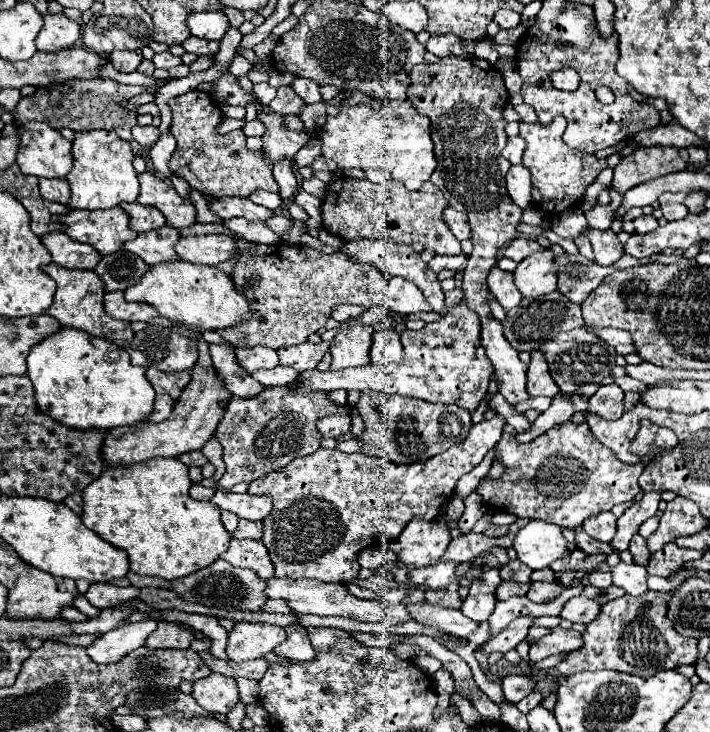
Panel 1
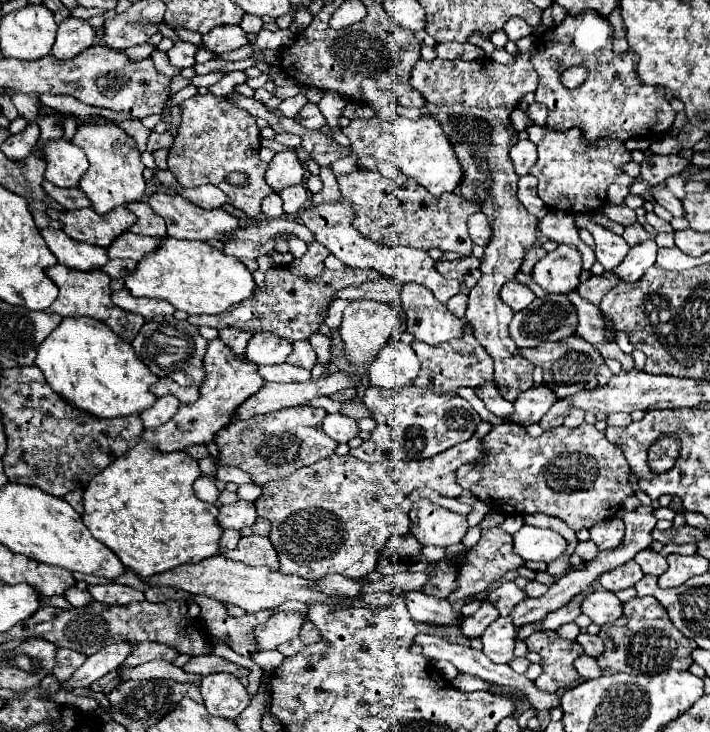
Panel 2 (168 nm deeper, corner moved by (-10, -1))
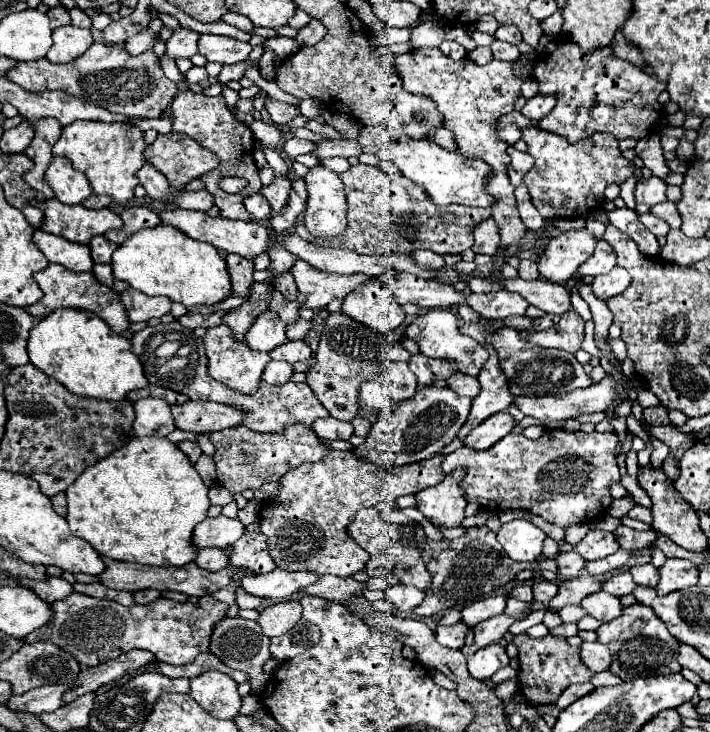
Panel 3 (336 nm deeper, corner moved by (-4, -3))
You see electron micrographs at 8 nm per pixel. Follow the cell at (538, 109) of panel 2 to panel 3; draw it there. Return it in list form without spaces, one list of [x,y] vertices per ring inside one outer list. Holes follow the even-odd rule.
[[[536,94],[534,98],[530,98],[526,102],[526,106],[522,108],[522,114],[528,116],[528,118],[532,118],[532,120],[540,120],[546,114],[550,114],[554,106],[556,106],[556,98],[544,96],[544,94]]]

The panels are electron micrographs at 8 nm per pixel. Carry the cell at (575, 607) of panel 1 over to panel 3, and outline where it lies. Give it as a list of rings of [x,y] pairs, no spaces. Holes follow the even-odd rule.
[[[600,590],[600,592],[596,592],[596,594],[590,594],[588,598],[584,598],[582,600],[582,608],[590,614],[590,616],[594,616],[596,620],[600,620],[600,622],[610,622],[610,620],[614,620],[614,618],[618,618],[620,614],[622,614],[622,604],[620,604],[620,600],[616,598],[616,596],[612,596],[612,594],[608,594],[608,592],[604,592],[604,590]]]

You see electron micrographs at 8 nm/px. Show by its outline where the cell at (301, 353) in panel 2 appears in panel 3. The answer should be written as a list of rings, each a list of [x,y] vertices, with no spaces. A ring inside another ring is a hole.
[[[288,340],[284,346],[278,346],[276,350],[272,350],[270,356],[272,360],[284,360],[284,362],[294,364],[298,360],[310,360],[312,350],[302,340]]]

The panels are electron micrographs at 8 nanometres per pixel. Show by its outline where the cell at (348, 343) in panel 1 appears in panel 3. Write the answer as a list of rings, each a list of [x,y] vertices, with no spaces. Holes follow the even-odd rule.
[[[370,278],[364,286],[352,290],[344,298],[342,312],[358,322],[364,322],[368,328],[380,334],[398,328],[406,318],[392,288],[386,286],[380,278]]]

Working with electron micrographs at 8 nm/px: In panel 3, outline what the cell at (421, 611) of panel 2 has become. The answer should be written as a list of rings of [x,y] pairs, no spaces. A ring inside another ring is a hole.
[[[392,584],[390,588],[386,588],[386,598],[402,612],[412,612],[422,602],[424,592],[406,584]]]

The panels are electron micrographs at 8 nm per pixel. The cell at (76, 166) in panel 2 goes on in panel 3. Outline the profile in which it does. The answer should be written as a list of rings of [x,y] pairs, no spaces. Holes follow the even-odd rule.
[[[54,158],[50,162],[46,170],[46,182],[54,190],[56,200],[62,204],[76,206],[94,194],[88,178],[80,170],[74,170],[74,166],[64,158]]]

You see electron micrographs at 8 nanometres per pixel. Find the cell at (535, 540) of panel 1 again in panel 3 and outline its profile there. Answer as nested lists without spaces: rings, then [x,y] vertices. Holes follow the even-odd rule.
[[[524,518],[506,522],[496,532],[496,540],[502,544],[504,552],[516,562],[534,562],[542,552],[544,538],[546,534]]]

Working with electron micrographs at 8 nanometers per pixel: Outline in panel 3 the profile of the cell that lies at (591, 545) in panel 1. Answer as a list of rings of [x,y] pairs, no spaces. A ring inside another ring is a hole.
[[[574,550],[570,552],[564,552],[564,554],[558,554],[556,556],[556,566],[558,566],[558,574],[562,578],[574,578],[582,572],[584,568],[584,558],[580,558],[580,554],[576,554]]]

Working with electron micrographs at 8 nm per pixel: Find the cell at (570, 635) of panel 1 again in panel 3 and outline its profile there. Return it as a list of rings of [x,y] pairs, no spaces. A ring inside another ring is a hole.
[[[584,642],[582,646],[582,662],[592,670],[592,672],[602,672],[602,670],[608,670],[610,666],[610,650],[600,644],[600,642]]]

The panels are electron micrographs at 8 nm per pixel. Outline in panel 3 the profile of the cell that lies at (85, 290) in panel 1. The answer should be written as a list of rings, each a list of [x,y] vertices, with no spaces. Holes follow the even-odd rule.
[[[50,264],[46,270],[42,272],[36,272],[34,274],[40,290],[44,292],[42,300],[38,302],[40,308],[36,308],[36,304],[32,306],[26,306],[24,310],[32,316],[40,316],[44,318],[46,314],[50,314],[52,310],[60,308],[60,306],[70,306],[70,308],[80,308],[80,310],[92,310],[96,314],[100,314],[100,318],[106,318],[108,326],[114,330],[114,332],[120,332],[124,338],[130,338],[132,334],[128,332],[128,318],[126,318],[126,310],[120,302],[120,294],[100,282],[96,282],[94,274],[92,272],[72,272],[68,268],[64,268],[62,264]]]

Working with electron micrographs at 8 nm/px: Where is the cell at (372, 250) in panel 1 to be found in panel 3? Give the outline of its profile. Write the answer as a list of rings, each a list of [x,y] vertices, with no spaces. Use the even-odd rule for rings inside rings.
[[[322,164],[308,170],[304,176],[308,188],[308,208],[304,224],[316,238],[332,238],[342,232],[342,216],[346,216],[346,198],[342,180],[336,172]]]

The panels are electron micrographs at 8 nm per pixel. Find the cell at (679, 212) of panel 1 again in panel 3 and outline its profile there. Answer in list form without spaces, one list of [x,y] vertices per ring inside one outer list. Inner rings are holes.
[[[650,176],[650,178],[640,178],[642,182],[636,184],[636,202],[644,202],[644,204],[658,204],[666,200],[666,182],[658,176]]]

